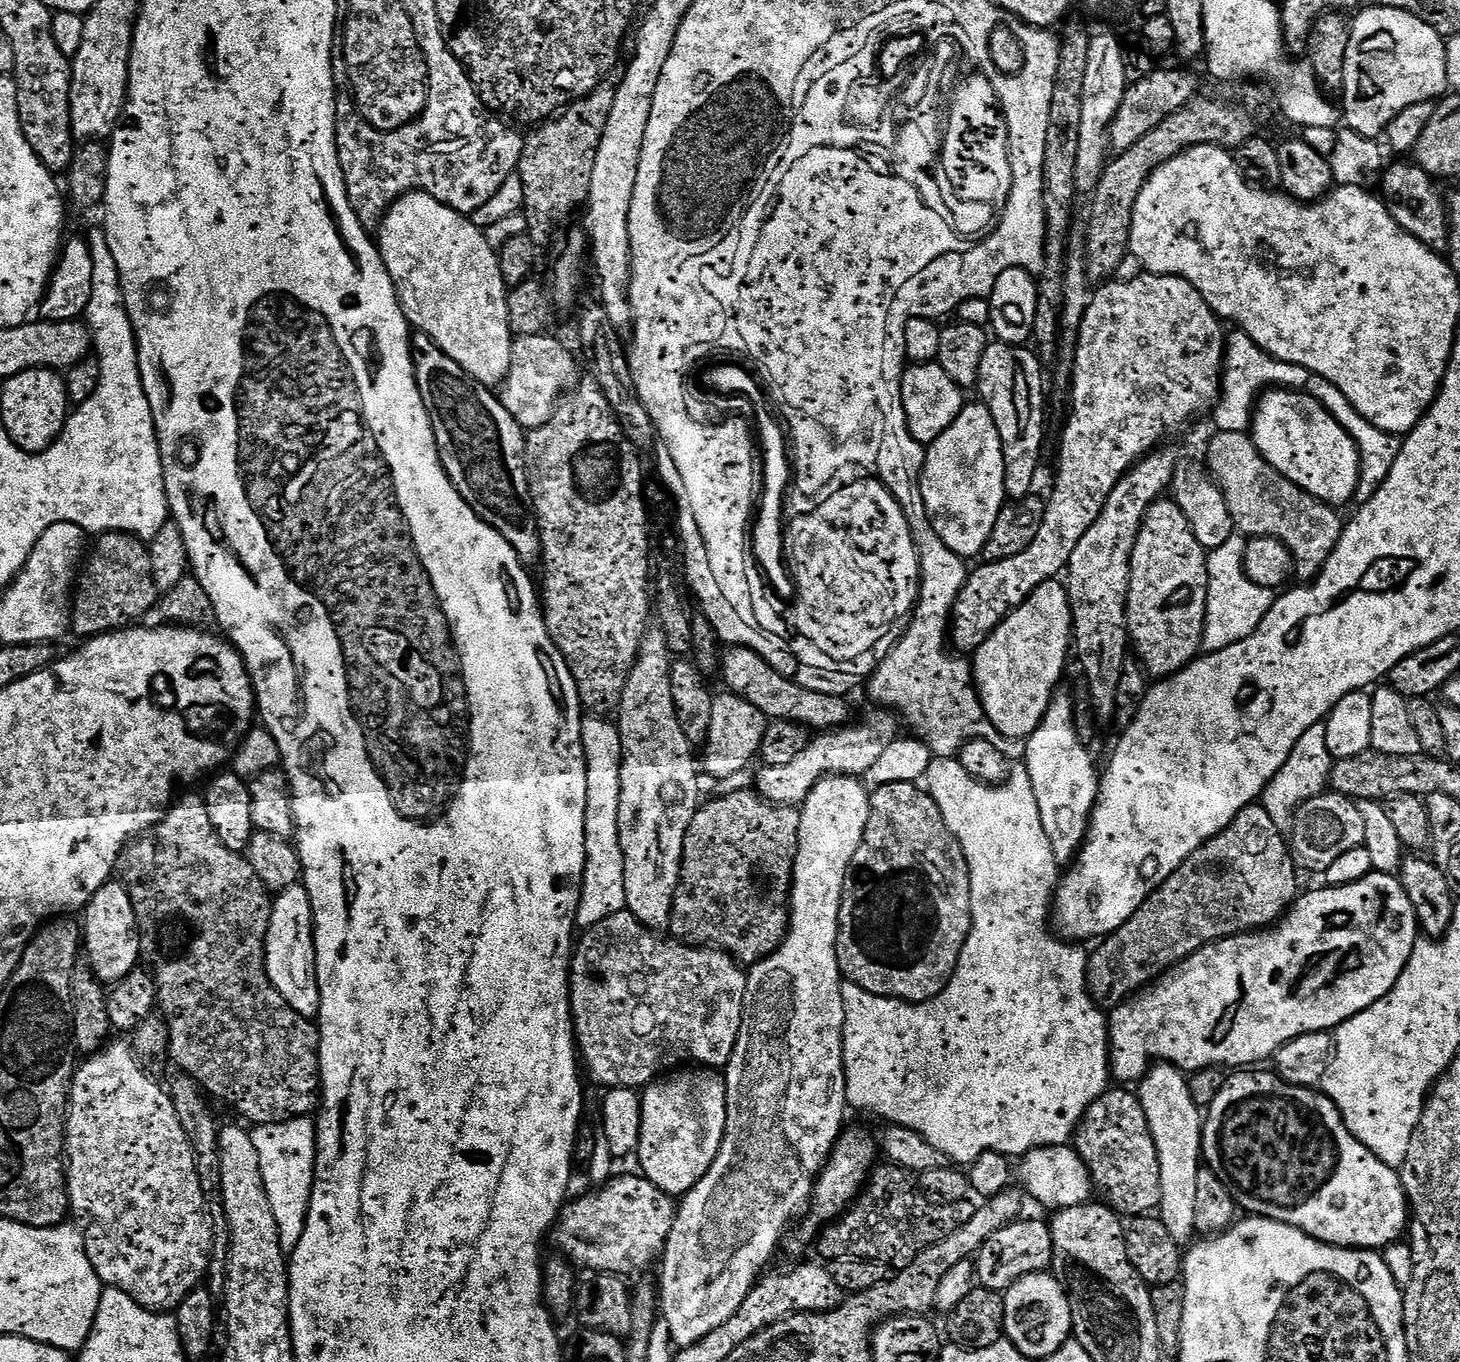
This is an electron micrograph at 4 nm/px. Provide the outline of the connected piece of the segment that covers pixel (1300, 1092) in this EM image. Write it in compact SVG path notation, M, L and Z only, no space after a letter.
M1240 1070L1224 1081L1222 1094L1202 1120L1202 1160L1226 1185L1245 1213L1289 1224L1335 1248L1383 1250L1409 1231L1408 1196L1397 1169L1386 1166L1342 1122L1338 1106L1323 1091L1286 1082L1275 1071Z

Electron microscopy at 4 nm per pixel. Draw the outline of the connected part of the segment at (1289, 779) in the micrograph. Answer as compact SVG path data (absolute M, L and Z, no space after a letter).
M1322 722L1315 724L1302 734L1290 758L1283 764L1282 770L1267 785L1261 796L1262 807L1274 818L1274 822L1280 829L1284 830L1289 827L1290 821L1295 819L1301 805L1327 791L1333 763L1332 755L1327 747L1326 728Z

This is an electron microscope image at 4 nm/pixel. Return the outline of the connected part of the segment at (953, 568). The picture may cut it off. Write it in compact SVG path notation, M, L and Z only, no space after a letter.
M890 420L890 422L886 422L886 426L884 426L884 436L878 436L878 442L880 442L880 446L876 448L876 466L880 466L880 472L875 477L875 479L882 481L884 485L888 488L888 493L892 495L893 498L898 501L900 504L900 511L902 515L904 515L908 519L908 528L912 531L912 541L916 544L916 553L920 556L920 598L916 601L915 609L907 621L906 627L903 629L902 635L897 639L896 643L893 644L892 649L888 651L884 655L884 659L879 661L871 669L872 677L867 678L866 680L866 688L868 684L868 692L872 695L872 700L874 703L878 704L881 709L891 710L897 717L902 718L903 723L906 725L908 723L908 728L913 737L915 739L920 740L927 746L929 750L932 751L933 757L936 758L944 758L950 759L952 757L959 757L960 751L962 750L962 746L966 742L970 742L971 740L985 740L986 742L990 742L996 749L1002 750L1002 754L1006 754L1009 758L1020 758L1025 755L1026 748L1021 741L1011 740L1010 738L1006 738L1002 733L1000 733L995 726L990 722L990 718L986 714L986 710L982 706L982 702L980 701L980 696L976 692L976 682L972 678L972 666L971 663L963 655L957 654L955 651L950 650L950 625L952 622L952 607L954 606L954 602L958 598L958 594L962 590L962 586L964 583L968 581L968 573L969 569L967 567L964 568L965 561L958 555L954 554L949 548L946 546L946 542L942 542L942 538L938 538L938 534L934 534L934 526L930 522L930 518L928 517L928 511L926 510L926 506L924 505L924 499L922 498L922 490L920 489L920 475L922 474L922 470L924 469L924 457L926 455L925 445L920 444L917 440L912 437L910 434L910 430L908 429L908 423L906 420Z

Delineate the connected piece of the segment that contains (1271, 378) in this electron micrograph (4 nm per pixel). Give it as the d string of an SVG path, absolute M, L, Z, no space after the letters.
M1236 330L1227 337L1224 349L1224 367L1220 385L1220 399L1214 409L1216 432L1248 432L1252 427L1252 417L1256 411L1256 402L1265 390L1290 388L1304 390L1309 372L1302 366L1290 362L1275 360L1263 352L1245 332Z

